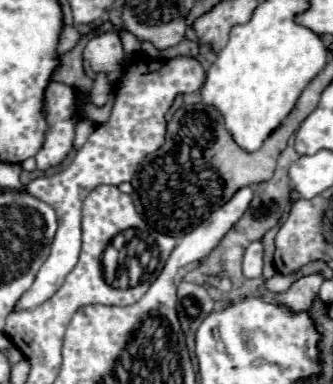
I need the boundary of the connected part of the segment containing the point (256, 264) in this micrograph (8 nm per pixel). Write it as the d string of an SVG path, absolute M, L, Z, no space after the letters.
M254 241L246 247L244 253L244 263L242 263L242 271L246 277L262 277L262 243Z

